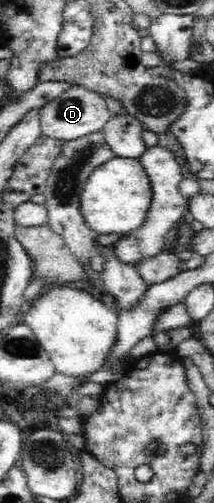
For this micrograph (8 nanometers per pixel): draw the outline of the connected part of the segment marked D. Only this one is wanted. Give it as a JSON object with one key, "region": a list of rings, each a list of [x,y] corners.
{"region":[[[74,84],[40,110],[41,135],[61,141],[75,140],[102,130],[111,115],[105,104],[105,99],[98,92]]]}

